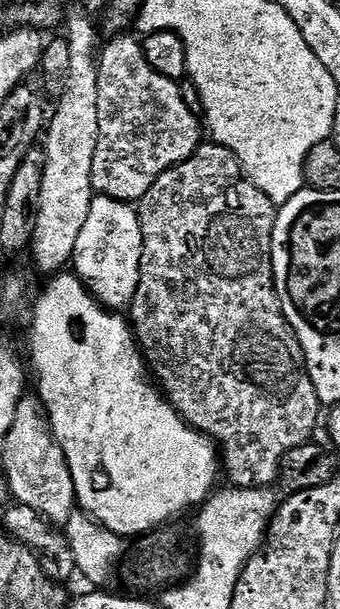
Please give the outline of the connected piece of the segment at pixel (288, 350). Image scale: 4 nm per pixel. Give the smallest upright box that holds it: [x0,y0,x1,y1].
[130,142,322,488]

